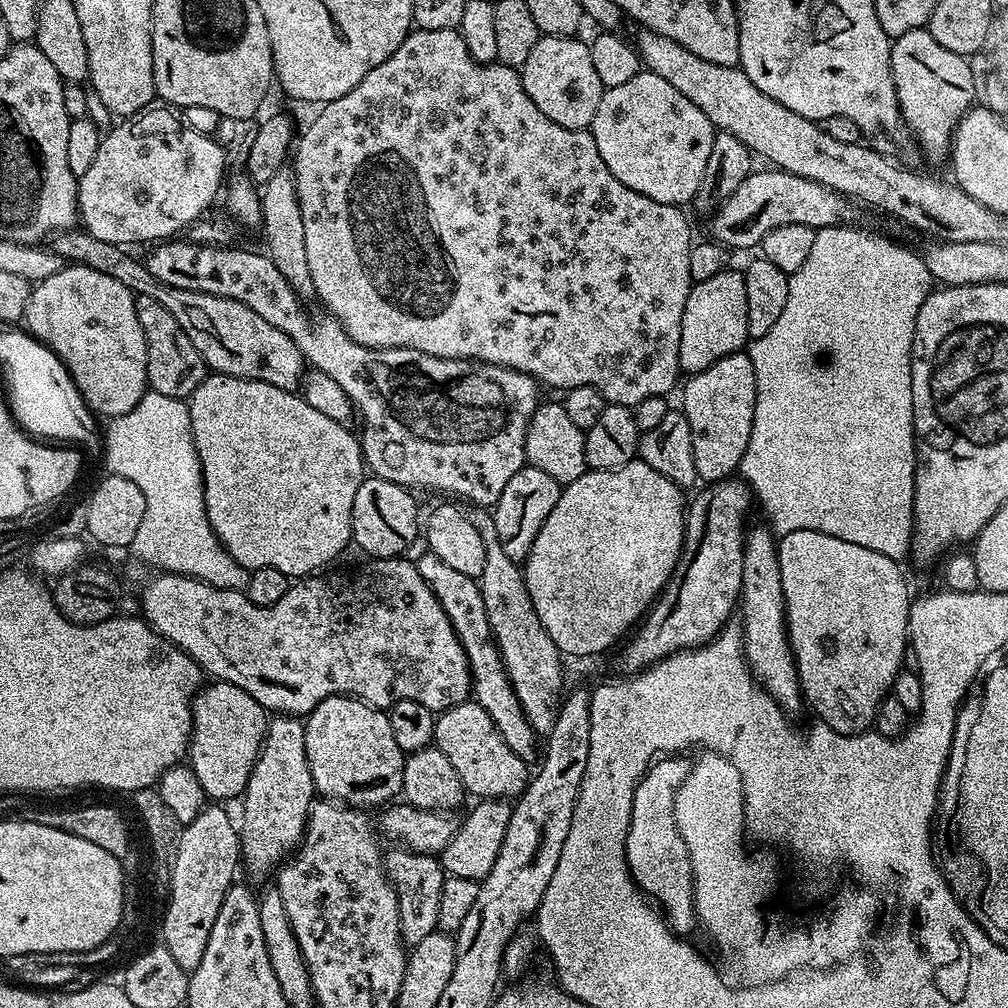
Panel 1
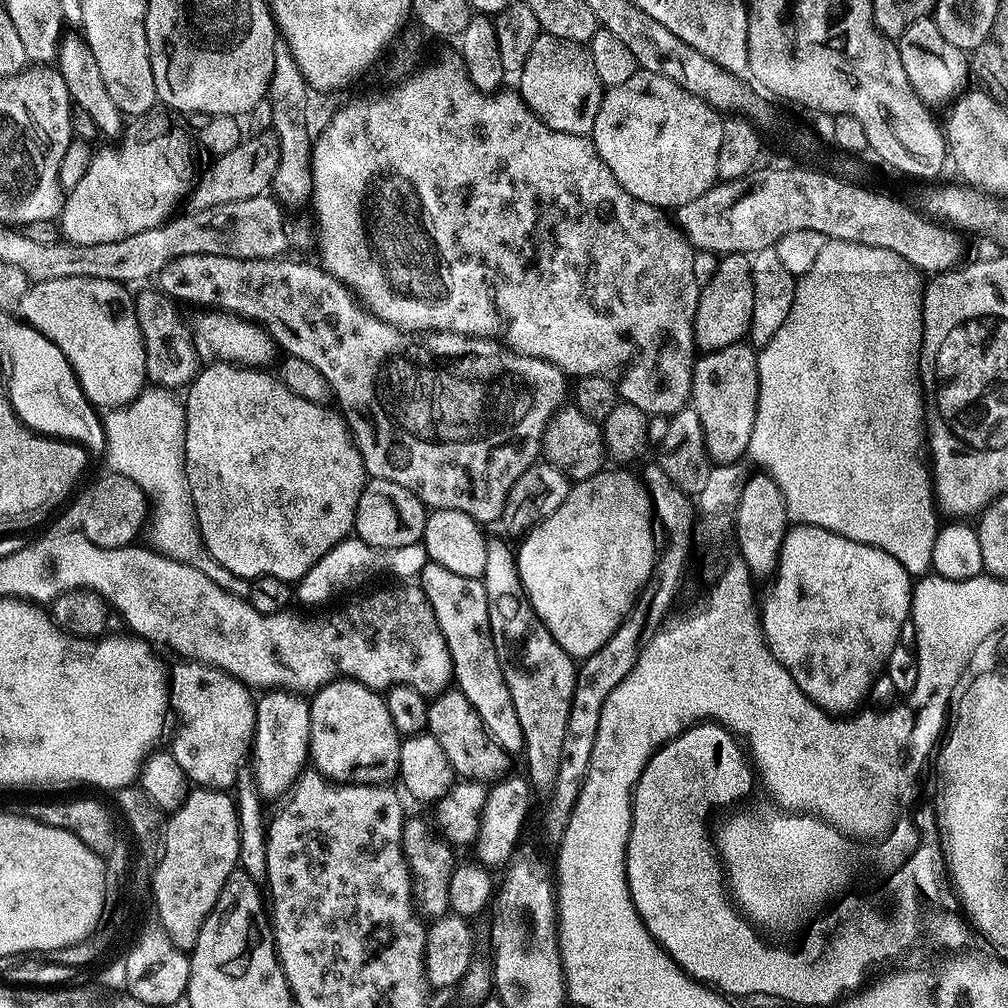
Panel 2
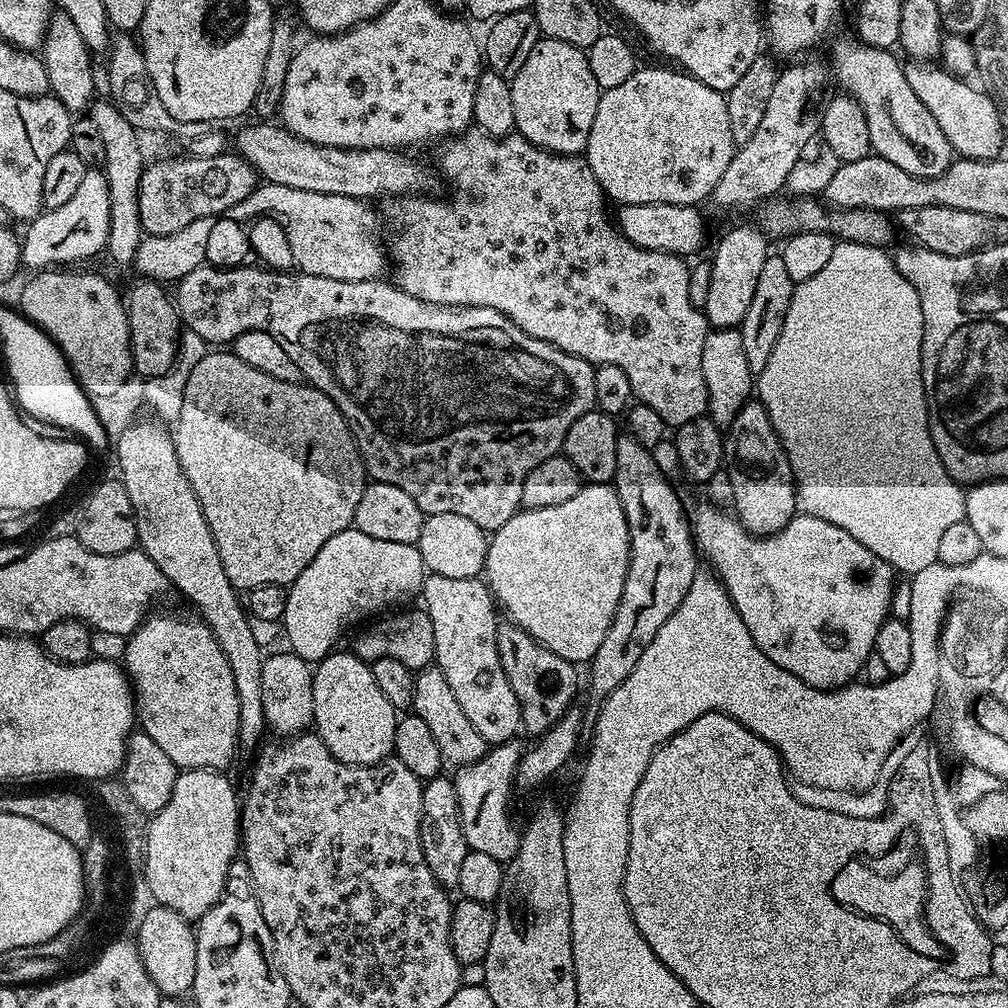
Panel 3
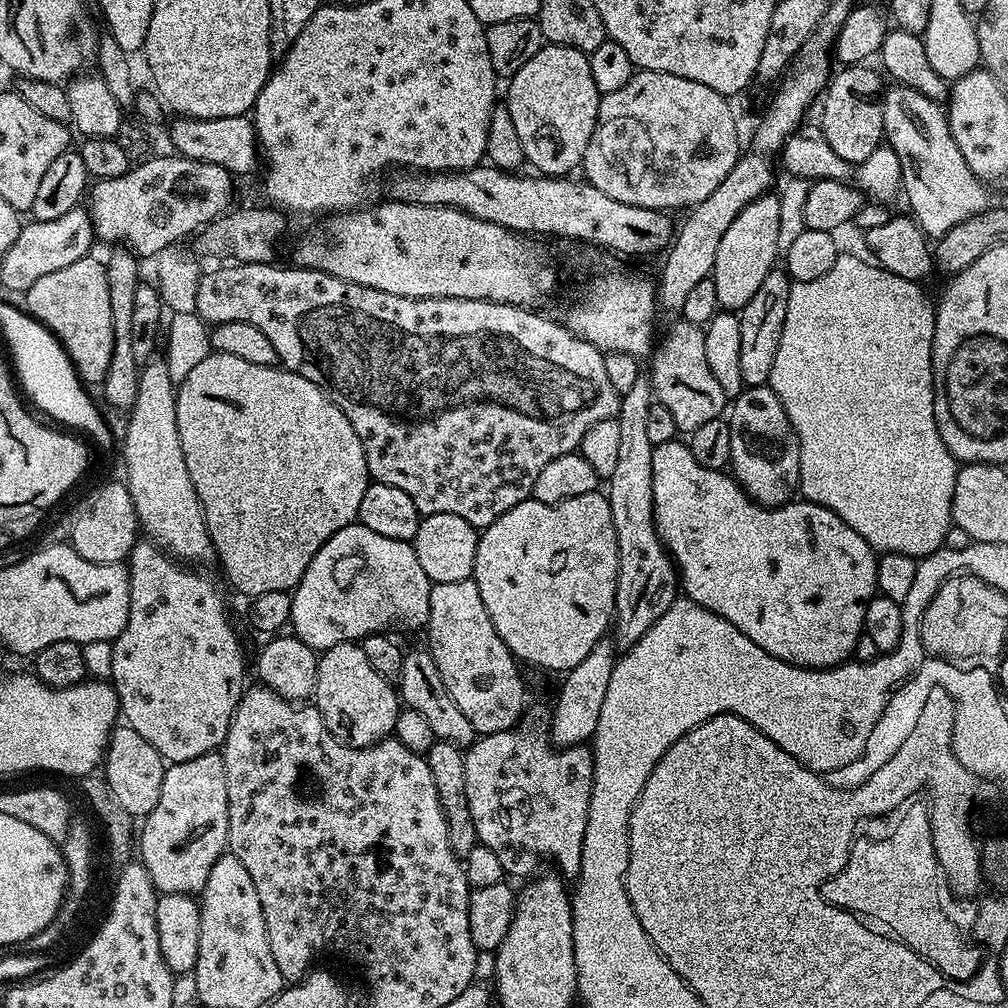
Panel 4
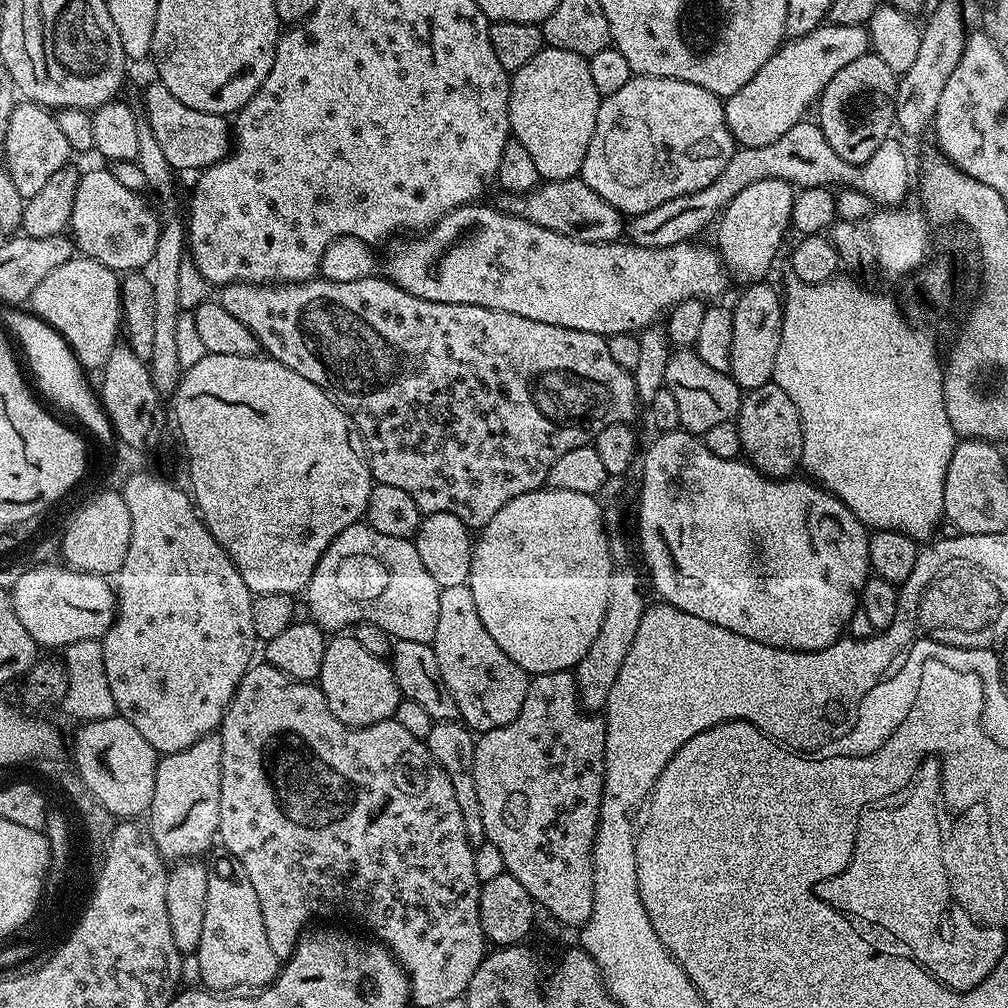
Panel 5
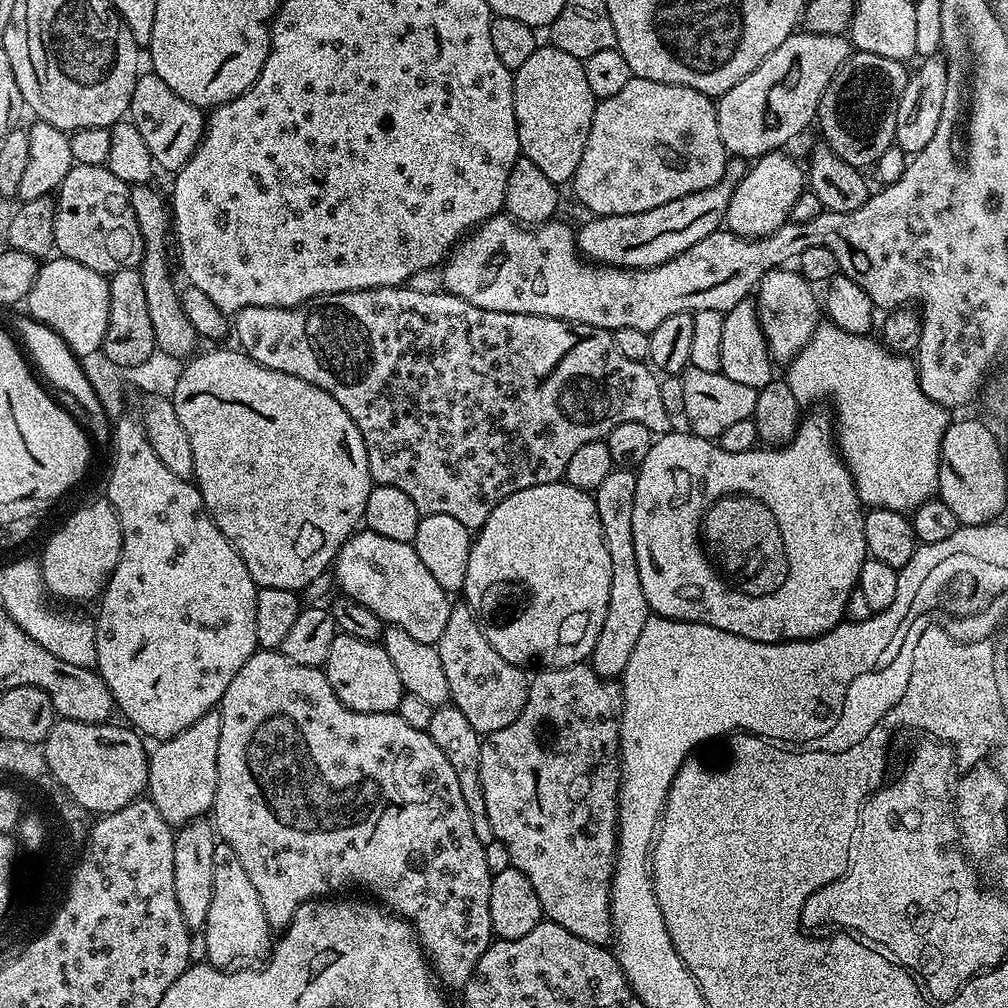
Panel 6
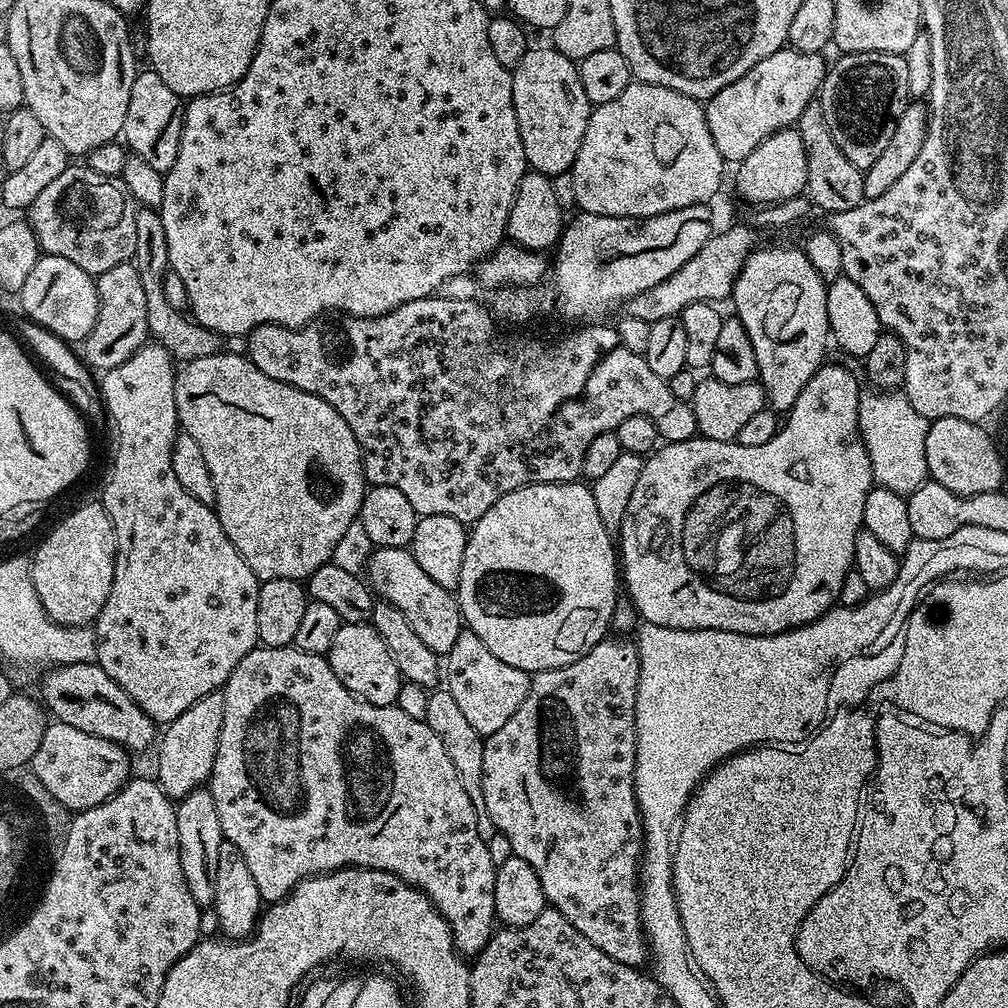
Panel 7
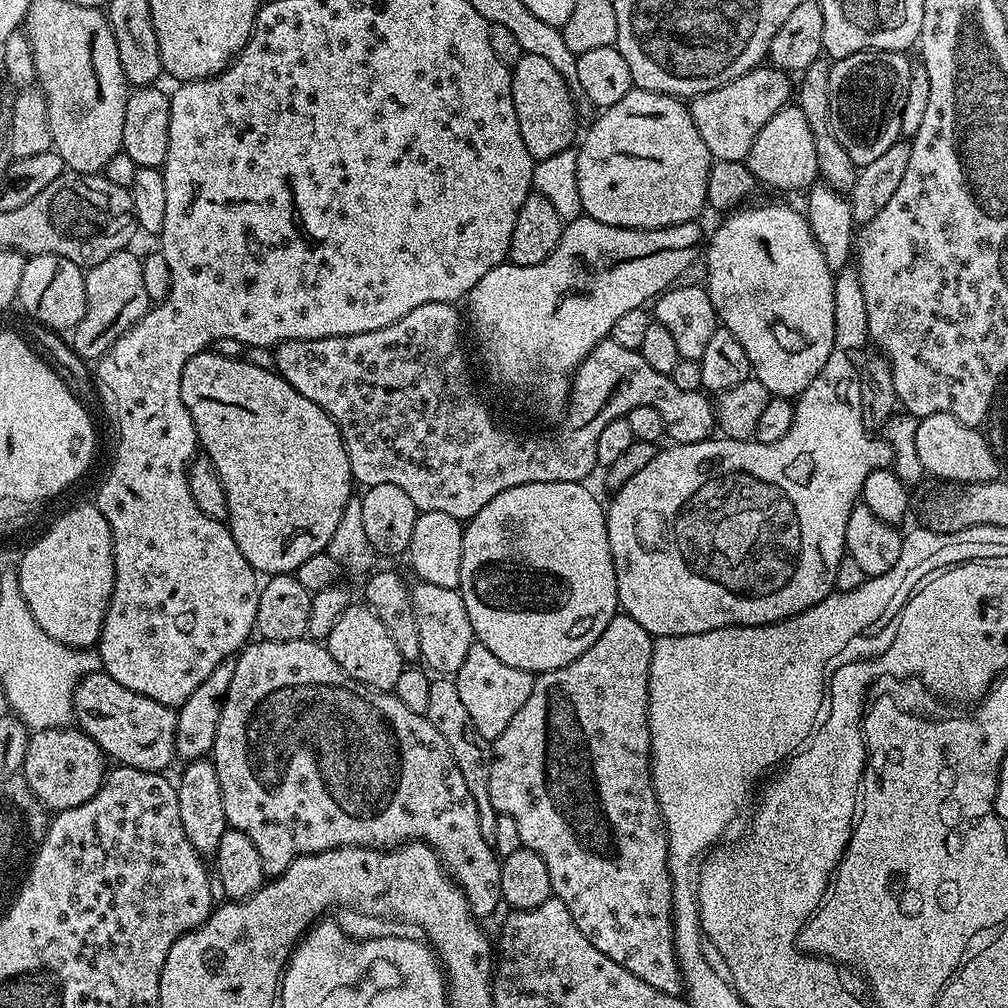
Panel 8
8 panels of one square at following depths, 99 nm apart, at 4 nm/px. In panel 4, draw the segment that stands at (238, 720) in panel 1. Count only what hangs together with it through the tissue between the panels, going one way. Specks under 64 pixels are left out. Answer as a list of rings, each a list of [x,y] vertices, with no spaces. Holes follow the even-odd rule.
[[[147,538],[137,539],[136,545],[132,547],[126,561],[128,569],[128,581],[130,582],[130,614],[122,634],[118,634],[112,645],[114,662],[112,663],[112,675],[110,683],[116,689],[116,702],[118,712],[121,717],[126,719],[127,727],[138,730],[154,750],[164,757],[165,761],[177,764],[186,762],[190,758],[198,758],[207,752],[217,751],[223,745],[226,734],[230,730],[232,715],[240,704],[240,698],[246,691],[244,684],[244,652],[240,649],[240,640],[236,637],[236,632],[232,629],[232,624],[228,621],[228,608],[224,605],[224,596],[220,593],[220,588],[208,576],[203,576],[203,571],[197,570],[192,566],[185,566],[181,561],[171,557],[162,548],[156,547]]]

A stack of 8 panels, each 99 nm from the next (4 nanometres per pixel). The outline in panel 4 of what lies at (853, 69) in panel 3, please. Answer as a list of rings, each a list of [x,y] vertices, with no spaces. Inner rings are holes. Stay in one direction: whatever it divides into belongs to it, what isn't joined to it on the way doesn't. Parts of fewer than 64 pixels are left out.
[[[892,86],[889,92],[887,89],[882,103],[884,140],[902,166],[902,192],[908,195],[908,204],[921,230],[931,238],[939,238],[958,222],[985,212],[990,207],[985,181],[970,175],[962,150],[952,141],[945,109],[929,96],[903,86]]]

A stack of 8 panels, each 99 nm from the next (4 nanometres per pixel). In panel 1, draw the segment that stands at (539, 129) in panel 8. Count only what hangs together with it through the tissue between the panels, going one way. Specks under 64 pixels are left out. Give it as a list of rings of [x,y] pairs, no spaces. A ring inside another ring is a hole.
[[[541,35],[518,71],[526,94],[530,94],[530,102],[534,102],[550,122],[558,122],[563,128],[591,129],[605,86],[594,70],[585,41],[576,36]]]

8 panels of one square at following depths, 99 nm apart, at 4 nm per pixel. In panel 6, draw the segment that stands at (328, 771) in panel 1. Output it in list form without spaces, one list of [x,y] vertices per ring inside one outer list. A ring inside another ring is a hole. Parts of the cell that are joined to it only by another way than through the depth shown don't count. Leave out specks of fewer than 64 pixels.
[[[337,634],[334,642],[330,642],[330,654],[323,670],[338,702],[355,712],[394,712],[405,693],[384,645],[380,642],[366,642],[362,638]]]

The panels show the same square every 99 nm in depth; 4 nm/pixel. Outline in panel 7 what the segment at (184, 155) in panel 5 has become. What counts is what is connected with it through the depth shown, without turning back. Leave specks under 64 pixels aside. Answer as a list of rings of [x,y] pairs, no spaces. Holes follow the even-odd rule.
[[[151,70],[137,71],[134,86],[130,86],[130,106],[126,106],[126,122],[122,133],[123,143],[133,156],[142,158],[154,170],[168,172],[178,158],[182,126],[184,125],[184,104],[162,78]]]

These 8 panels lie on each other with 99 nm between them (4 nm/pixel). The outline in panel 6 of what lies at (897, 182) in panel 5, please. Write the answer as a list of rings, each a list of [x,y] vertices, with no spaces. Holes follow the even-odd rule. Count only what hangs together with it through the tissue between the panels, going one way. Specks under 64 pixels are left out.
[[[729,159],[724,177],[717,184],[654,210],[642,210],[642,214],[625,216],[596,216],[588,218],[581,228],[575,229],[576,246],[585,260],[610,268],[657,268],[662,262],[670,262],[682,250],[690,250],[694,242],[702,242],[724,224],[724,215],[730,206],[730,198],[736,193],[738,182],[744,177],[746,164],[743,159]]]

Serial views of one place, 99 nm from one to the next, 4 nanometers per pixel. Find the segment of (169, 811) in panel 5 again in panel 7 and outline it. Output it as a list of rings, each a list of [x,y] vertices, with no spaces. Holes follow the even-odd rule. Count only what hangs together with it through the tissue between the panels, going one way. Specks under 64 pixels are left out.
[[[223,691],[211,692],[206,694],[206,698],[194,702],[190,710],[182,710],[182,714],[178,714],[178,718],[171,720],[159,733],[158,747],[155,749],[157,752],[154,776],[161,790],[167,796],[171,796],[173,801],[179,802],[195,788],[209,783],[225,714],[226,702]]]

